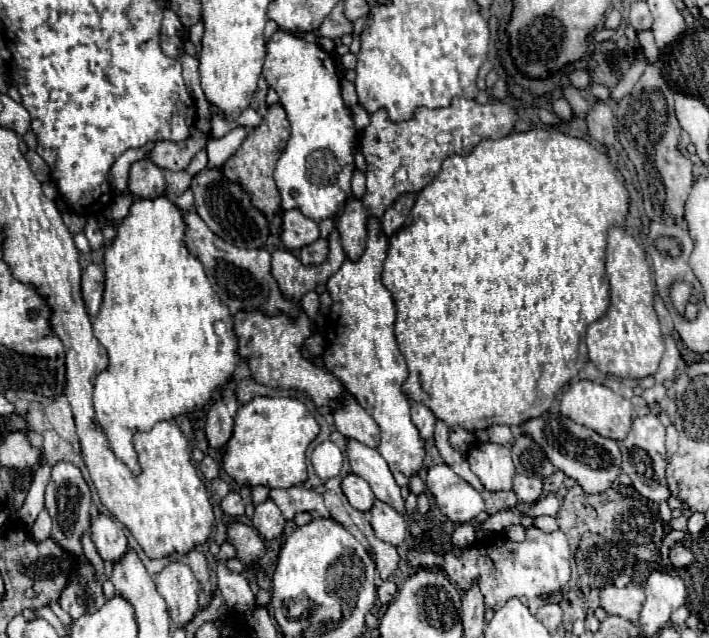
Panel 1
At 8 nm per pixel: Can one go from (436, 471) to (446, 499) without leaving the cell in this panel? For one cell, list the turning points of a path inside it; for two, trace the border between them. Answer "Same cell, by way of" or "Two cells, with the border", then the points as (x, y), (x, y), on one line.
Same cell, by way of (439, 486)

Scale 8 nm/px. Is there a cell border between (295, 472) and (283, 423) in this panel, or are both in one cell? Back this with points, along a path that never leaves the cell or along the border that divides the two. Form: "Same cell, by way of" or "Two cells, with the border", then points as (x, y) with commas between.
Same cell, by way of (295, 462)

